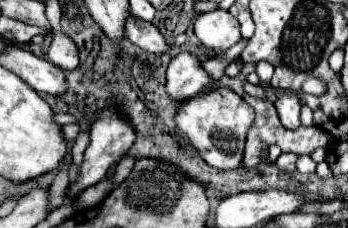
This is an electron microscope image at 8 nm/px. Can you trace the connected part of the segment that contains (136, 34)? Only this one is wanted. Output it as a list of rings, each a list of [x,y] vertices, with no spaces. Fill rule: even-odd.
[[[128,16],[128,24],[126,24],[126,32],[128,32],[128,40],[134,42],[136,46],[140,46],[142,50],[146,52],[152,52],[152,54],[164,54],[172,48],[178,48],[184,44],[186,40],[186,34],[178,34],[174,44],[168,46],[164,36],[160,34],[160,30],[154,26],[154,24],[140,24],[140,20],[132,20],[132,16]]]

